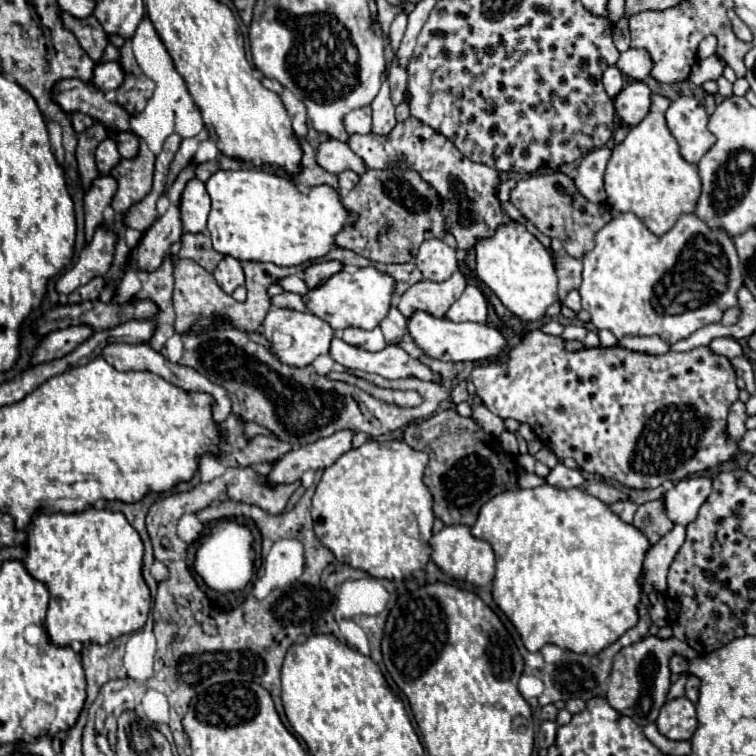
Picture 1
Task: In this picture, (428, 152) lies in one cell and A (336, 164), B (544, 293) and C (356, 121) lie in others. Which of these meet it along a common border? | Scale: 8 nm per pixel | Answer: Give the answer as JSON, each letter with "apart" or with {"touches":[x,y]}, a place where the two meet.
{"A":{"touches":[357,155]},"B":{"touches":[491,234]},"C":{"touches":[360,133]}}

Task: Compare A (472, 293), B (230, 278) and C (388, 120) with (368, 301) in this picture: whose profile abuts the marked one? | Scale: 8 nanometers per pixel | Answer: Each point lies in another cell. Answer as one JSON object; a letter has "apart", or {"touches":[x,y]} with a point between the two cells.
{"A":"apart","B":"apart","C":"apart"}

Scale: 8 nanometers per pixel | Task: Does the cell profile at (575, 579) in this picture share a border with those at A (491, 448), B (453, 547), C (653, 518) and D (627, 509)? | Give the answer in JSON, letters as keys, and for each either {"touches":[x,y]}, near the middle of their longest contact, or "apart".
{"A":{"touches":[488,501]},"B":{"touches":[485,540]},"C":{"touches":[642,533]},"D":{"touches":[619,515]}}

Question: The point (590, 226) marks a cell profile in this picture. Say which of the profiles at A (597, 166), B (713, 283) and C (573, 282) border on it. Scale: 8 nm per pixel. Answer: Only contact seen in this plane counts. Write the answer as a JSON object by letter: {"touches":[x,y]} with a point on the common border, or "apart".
{"A":{"touches":[583,195]},"B":{"touches":[595,235]},"C":{"touches":[565,249]}}

